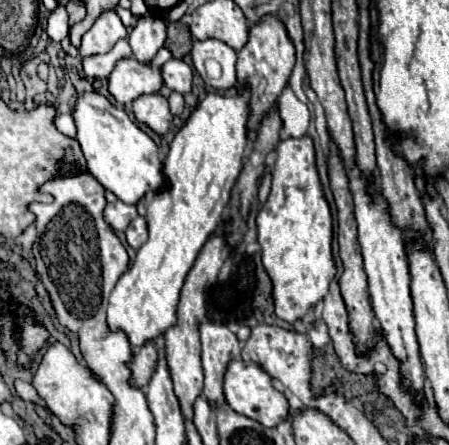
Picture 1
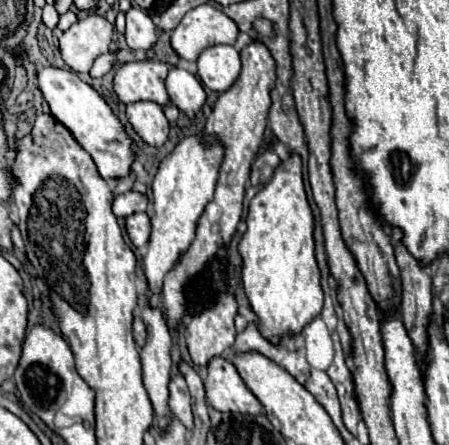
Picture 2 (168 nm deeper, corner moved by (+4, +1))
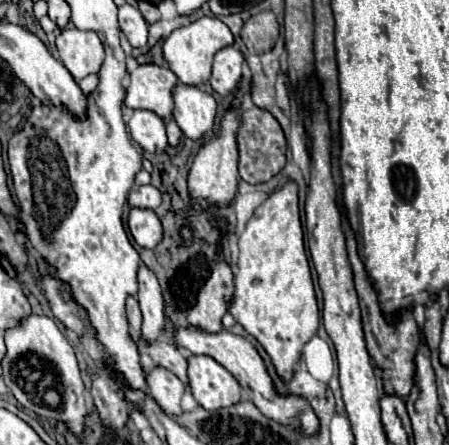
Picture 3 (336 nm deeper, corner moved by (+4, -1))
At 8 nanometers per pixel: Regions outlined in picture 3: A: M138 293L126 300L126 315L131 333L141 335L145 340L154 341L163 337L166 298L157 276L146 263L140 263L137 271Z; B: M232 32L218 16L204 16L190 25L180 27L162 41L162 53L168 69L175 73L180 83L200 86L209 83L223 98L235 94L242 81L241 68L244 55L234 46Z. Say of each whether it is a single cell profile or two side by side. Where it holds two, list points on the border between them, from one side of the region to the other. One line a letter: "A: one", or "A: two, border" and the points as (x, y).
A: two, border (136, 295), (136, 301), (141, 312), (140, 334)
B: two, border (233, 46), (225, 46), (214, 56), (208, 82)

